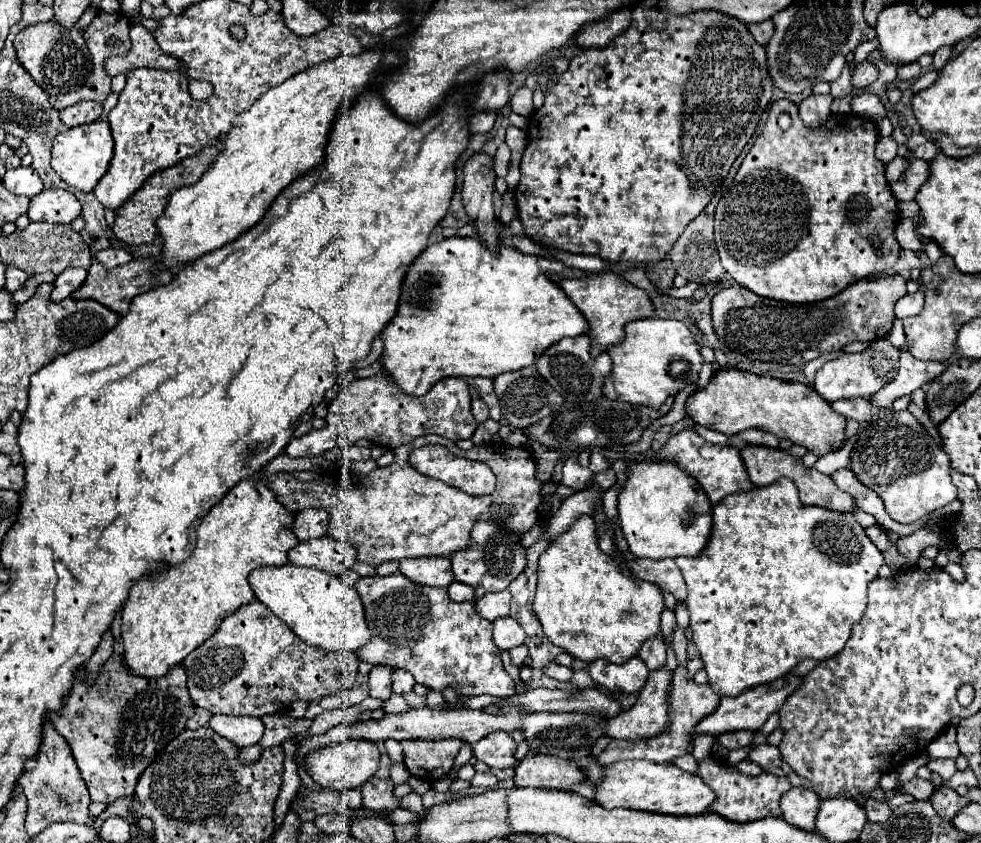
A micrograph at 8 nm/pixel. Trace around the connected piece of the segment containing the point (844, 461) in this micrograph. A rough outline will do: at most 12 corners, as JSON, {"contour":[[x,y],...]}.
{"contour":[[856,435],[840,451],[818,457],[814,467],[832,475],[848,467]]}

